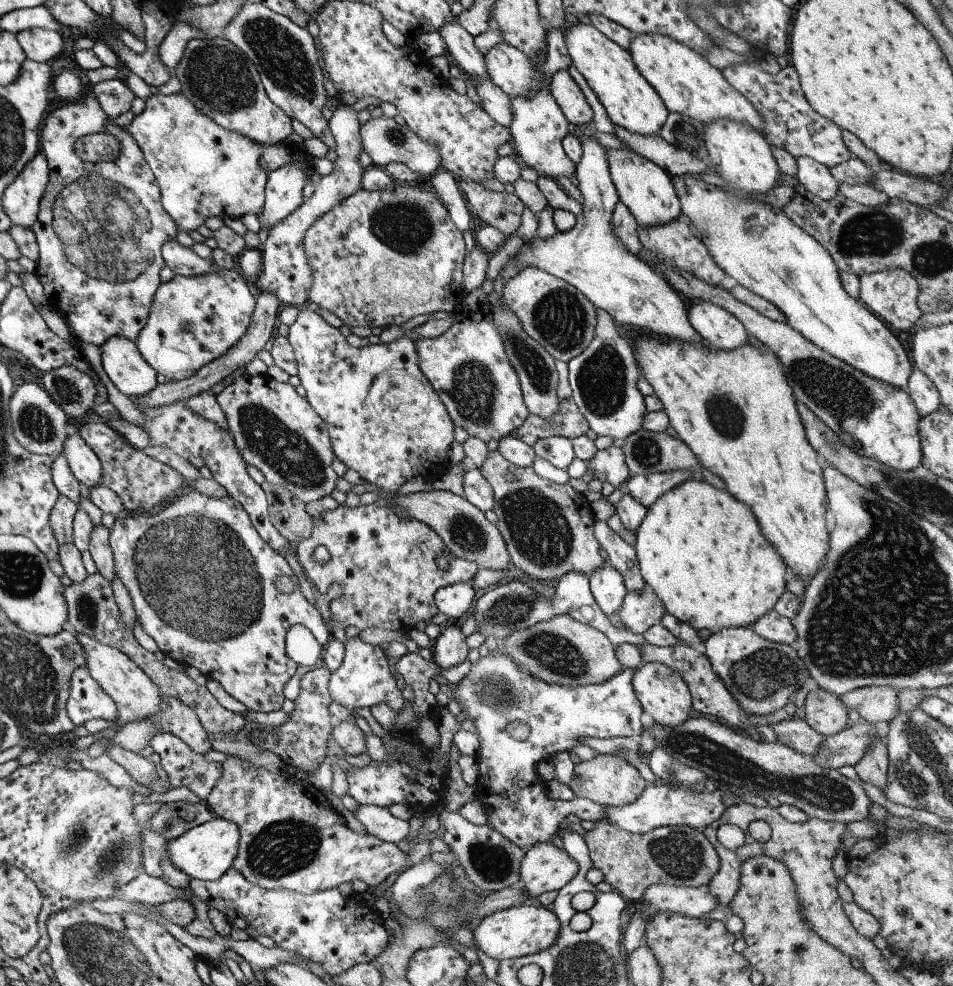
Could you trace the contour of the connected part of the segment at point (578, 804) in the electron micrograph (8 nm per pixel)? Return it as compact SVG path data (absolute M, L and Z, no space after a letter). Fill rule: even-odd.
M500 649L496 650L494 654L488 654L480 658L478 662L474 662L470 666L470 672L460 680L454 688L453 692L448 692L450 698L456 701L460 705L462 712L465 714L466 718L470 718L472 722L476 725L477 734L480 736L480 748L479 754L477 755L477 762L479 766L479 778L475 787L477 788L475 792L476 799L479 800L487 811L488 822L487 825L500 832L508 842L512 842L514 846L518 846L520 850L527 851L536 846L537 844L552 844L553 837L560 832L560 824L562 822L566 823L566 818L573 814L580 818L580 820L597 822L600 818L606 818L604 814L604 807L592 802L592 800L576 797L573 800L556 800L548 796L547 788L545 787L544 782L539 777L536 772L536 765L541 761L548 758L552 758L553 754L557 752L569 751L574 746L578 746L580 738L599 738L599 739L608 739L612 737L632 737L638 739L640 735L644 732L643 724L645 722L645 713L641 709L640 702L634 693L634 686L632 686L632 678L634 678L634 671L632 668L623 669L619 674L616 674L613 678L610 678L607 682L602 684L592 684L586 686L576 686L576 688L568 688L568 686L558 685L555 683L546 683L537 677L533 677L527 671L522 672L516 662L512 658L506 658L500 654Z

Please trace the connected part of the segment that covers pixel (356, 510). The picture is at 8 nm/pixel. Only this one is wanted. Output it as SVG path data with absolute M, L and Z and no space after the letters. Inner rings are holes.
M343 503L336 510L321 511L320 518L313 519L314 526L310 538L298 543L294 554L304 569L306 578L320 594L327 594L334 584L342 586L344 594L340 598L330 600L328 606L332 620L340 622L344 630L349 626L356 626L361 632L367 628L378 628L408 634L419 622L432 623L432 618L440 612L434 607L434 594L440 588L471 583L479 571L474 562L453 558L446 562L448 568L439 568L436 558L450 556L442 538L424 522L415 519L408 522L400 520L396 511L389 506L374 503L351 508ZM320 545L326 547L330 554L330 560L325 564L319 564L313 557L316 547Z

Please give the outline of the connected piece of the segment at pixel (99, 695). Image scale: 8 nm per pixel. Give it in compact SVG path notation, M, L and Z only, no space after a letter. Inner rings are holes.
M85 667L72 674L66 711L75 727L83 726L91 719L116 723L119 717L117 704L104 693Z

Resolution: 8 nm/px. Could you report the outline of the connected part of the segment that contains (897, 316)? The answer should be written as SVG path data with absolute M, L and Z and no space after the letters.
M882 270L874 274L864 274L860 280L860 299L877 318L901 331L912 332L920 325L922 310L918 308L917 299L920 295L918 282L906 270Z

